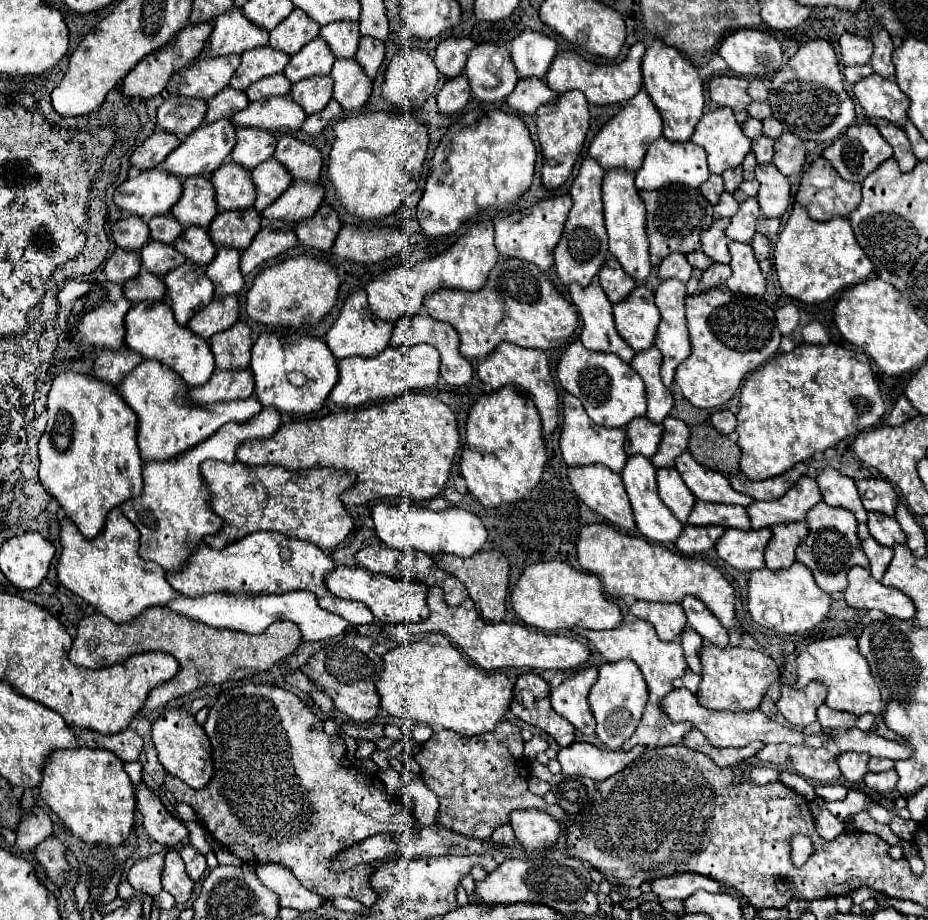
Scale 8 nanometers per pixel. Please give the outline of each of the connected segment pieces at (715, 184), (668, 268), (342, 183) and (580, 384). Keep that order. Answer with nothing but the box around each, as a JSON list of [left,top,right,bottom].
[[700,176,724,204],[660,254,692,282],[328,112,428,220],[556,340,646,428]]

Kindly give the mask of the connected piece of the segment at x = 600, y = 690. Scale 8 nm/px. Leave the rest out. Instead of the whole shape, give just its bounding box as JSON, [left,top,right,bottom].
[588,660,648,752]

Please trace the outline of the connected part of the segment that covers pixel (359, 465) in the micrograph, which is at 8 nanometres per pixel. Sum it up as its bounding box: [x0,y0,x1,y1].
[236,392,460,506]

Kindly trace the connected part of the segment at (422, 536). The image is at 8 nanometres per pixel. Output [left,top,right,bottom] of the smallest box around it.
[372,502,488,558]

